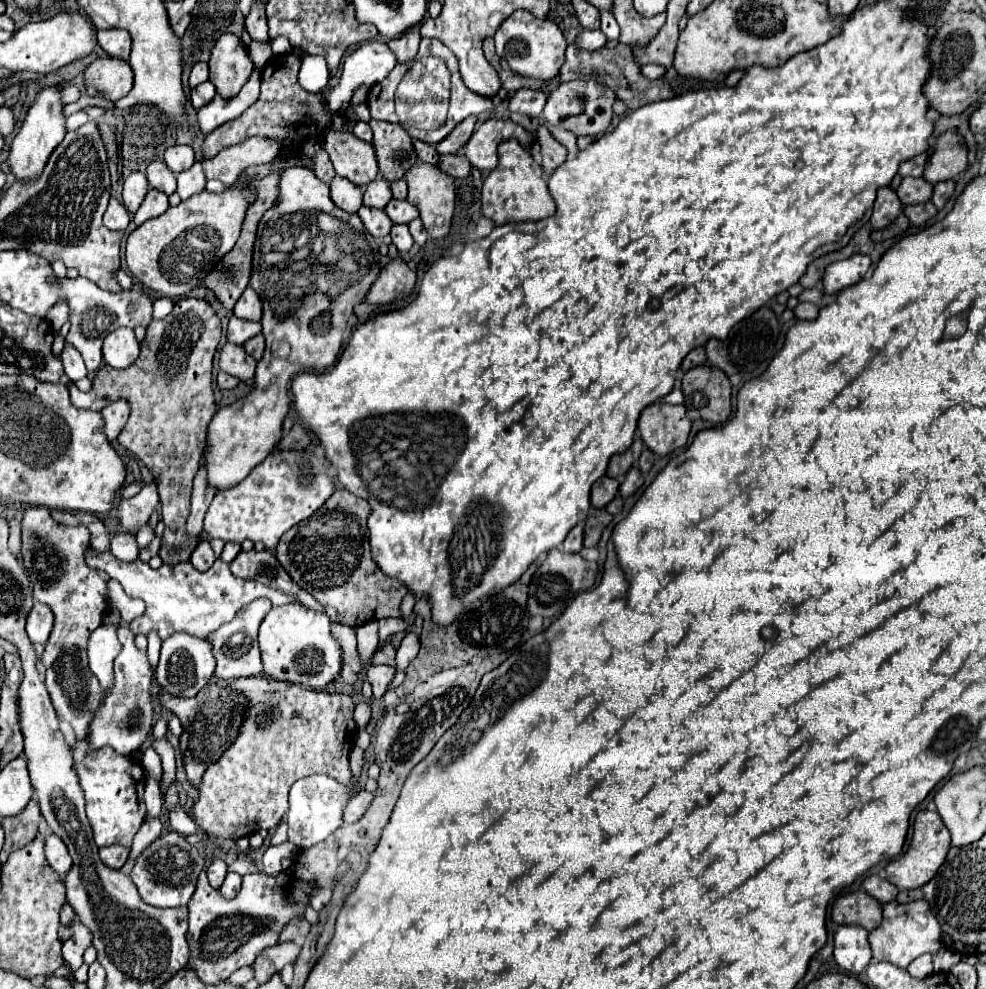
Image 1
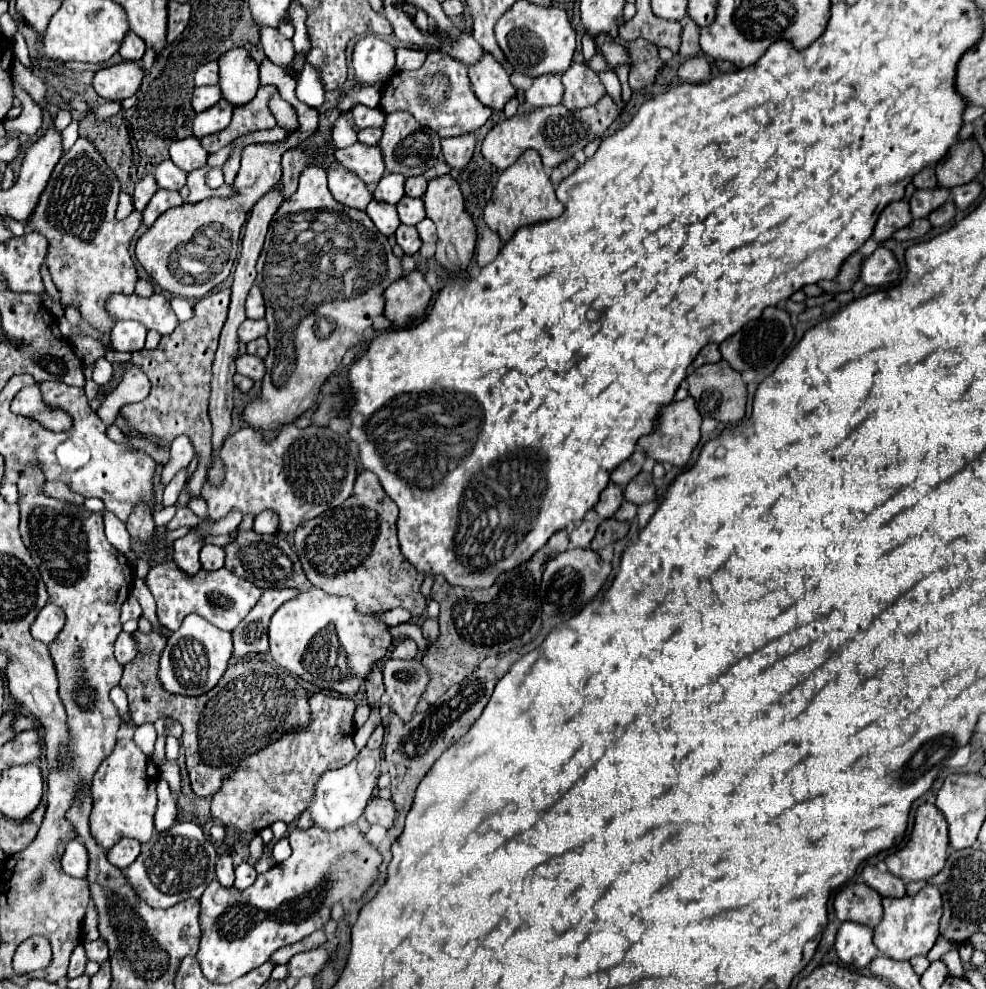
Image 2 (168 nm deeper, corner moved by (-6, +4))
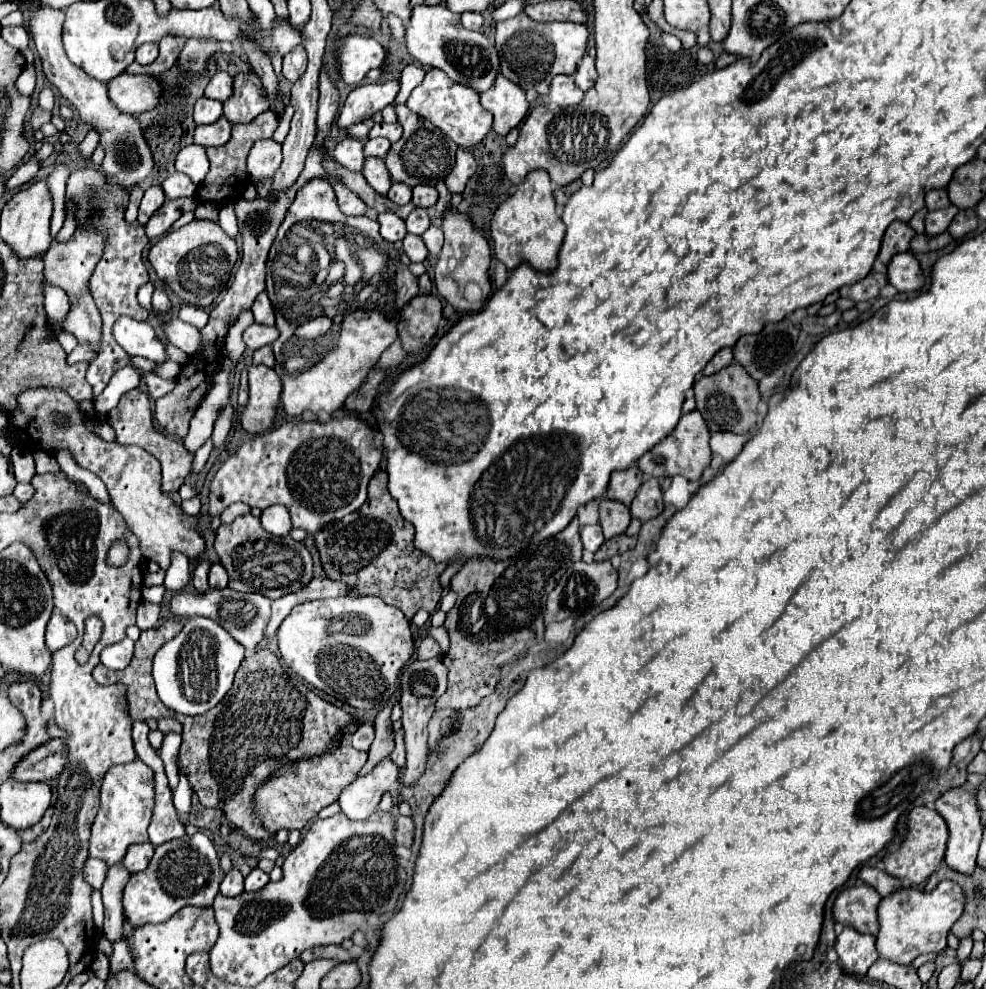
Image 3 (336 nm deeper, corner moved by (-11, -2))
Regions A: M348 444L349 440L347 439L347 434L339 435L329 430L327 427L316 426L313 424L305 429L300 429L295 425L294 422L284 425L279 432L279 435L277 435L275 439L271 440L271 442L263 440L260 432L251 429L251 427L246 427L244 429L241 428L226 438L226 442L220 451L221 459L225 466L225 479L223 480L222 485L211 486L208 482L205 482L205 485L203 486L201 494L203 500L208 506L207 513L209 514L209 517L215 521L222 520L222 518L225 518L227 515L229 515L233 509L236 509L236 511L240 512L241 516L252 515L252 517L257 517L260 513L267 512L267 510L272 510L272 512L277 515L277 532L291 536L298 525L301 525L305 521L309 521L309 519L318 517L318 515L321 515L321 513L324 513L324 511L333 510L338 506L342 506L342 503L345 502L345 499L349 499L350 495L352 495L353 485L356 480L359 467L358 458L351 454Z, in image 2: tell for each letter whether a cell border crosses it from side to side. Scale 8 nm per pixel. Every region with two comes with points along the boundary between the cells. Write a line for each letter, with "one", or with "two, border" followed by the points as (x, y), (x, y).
A: one

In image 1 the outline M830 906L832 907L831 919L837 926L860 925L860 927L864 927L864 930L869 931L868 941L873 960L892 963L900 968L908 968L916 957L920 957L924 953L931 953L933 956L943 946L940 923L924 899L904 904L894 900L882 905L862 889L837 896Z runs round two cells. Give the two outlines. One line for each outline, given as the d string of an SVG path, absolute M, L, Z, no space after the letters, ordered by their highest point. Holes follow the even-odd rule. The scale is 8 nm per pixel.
M863 889L837 896L830 906L831 919L837 926L860 925L871 932L882 923L882 904Z
M924 899L904 904L898 900L885 903L882 905L882 915L882 923L868 935L873 960L892 963L900 968L908 968L908 965L916 957L920 957L924 953L931 953L933 956L943 946L940 923Z

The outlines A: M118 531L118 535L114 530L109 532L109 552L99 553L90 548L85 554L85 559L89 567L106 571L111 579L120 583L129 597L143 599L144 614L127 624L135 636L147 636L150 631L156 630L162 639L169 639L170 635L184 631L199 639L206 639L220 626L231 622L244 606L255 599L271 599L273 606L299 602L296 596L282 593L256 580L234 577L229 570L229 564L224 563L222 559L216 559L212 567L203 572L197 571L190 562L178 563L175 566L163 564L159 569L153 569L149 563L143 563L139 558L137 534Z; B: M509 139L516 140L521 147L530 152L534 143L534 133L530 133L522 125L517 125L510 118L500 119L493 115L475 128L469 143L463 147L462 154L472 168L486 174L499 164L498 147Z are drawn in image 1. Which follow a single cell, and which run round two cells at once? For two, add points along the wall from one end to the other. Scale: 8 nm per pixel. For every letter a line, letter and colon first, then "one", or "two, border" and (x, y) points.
A: two, border (109, 552), (116, 558), (124, 561), (138, 558)
B: one

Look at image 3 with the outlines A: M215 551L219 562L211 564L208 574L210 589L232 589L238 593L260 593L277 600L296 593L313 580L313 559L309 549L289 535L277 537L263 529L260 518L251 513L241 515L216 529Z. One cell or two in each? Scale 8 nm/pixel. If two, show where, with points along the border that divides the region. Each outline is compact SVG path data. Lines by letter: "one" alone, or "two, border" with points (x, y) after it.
A: two, border (219, 562), (226, 572), (228, 587)

